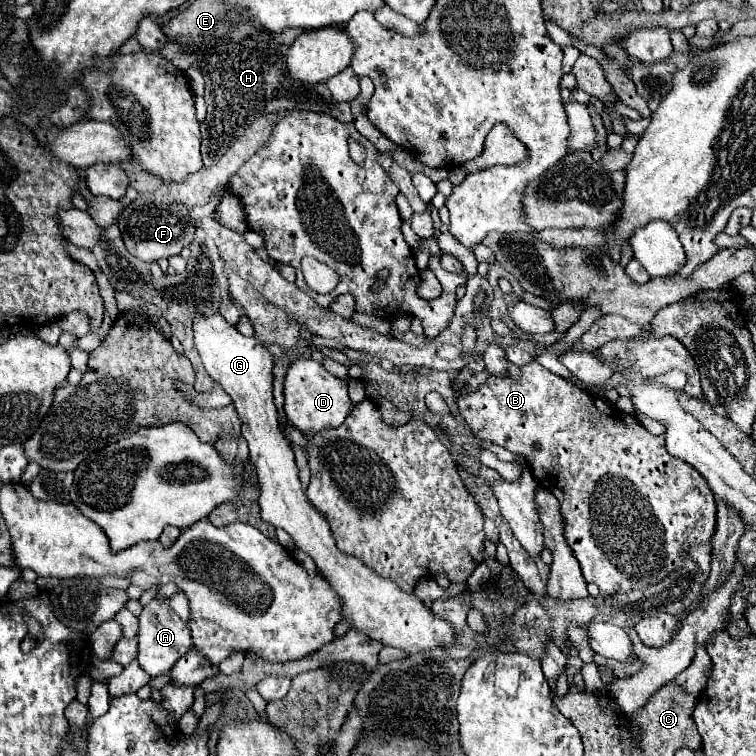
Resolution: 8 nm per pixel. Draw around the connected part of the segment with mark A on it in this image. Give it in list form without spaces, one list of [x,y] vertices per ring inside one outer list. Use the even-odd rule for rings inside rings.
[[[153,599],[149,605],[143,607],[139,615],[139,631],[137,631],[137,645],[139,665],[151,675],[167,673],[189,649],[191,649],[191,635],[187,633],[187,625],[165,605],[165,599]]]

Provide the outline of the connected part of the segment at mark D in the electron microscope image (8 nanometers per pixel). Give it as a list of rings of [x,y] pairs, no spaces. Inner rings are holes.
[[[312,358],[298,359],[287,369],[283,393],[285,393],[287,419],[307,435],[339,427],[345,421],[345,417],[353,411],[351,399],[347,395],[347,383],[343,379],[333,377],[323,367],[323,363]]]

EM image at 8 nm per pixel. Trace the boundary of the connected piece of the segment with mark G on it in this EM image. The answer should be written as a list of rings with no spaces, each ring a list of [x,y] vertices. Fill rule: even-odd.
[[[219,313],[195,315],[193,319],[195,349],[207,369],[207,373],[233,397],[233,405],[243,421],[241,435],[249,443],[249,461],[255,465],[261,483],[261,519],[273,527],[287,531],[301,551],[305,551],[317,565],[321,577],[335,589],[341,599],[341,615],[351,623],[351,629],[363,631],[367,637],[403,649],[407,653],[419,653],[423,649],[441,647],[453,643],[453,629],[443,619],[437,619],[429,607],[425,607],[413,593],[399,591],[397,585],[379,577],[367,569],[359,559],[341,553],[331,537],[325,517],[307,501],[301,487],[295,455],[279,433],[277,409],[273,407],[273,357],[267,353],[257,337],[241,335]]]

